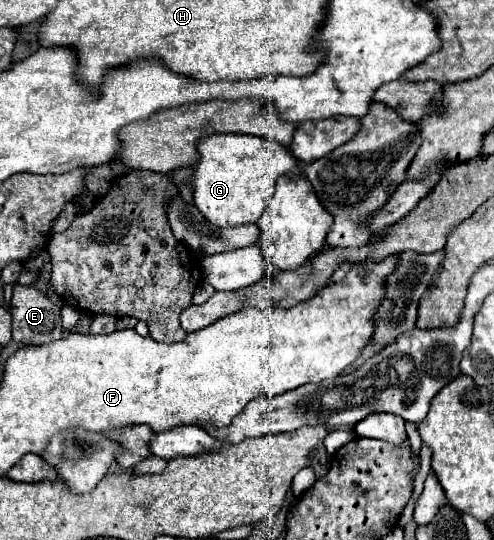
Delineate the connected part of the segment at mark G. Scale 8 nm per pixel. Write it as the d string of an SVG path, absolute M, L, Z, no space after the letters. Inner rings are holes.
M214 134L198 144L200 162L194 166L194 204L202 216L218 228L258 222L268 210L276 180L280 176L296 178L298 160L278 140L250 134Z

